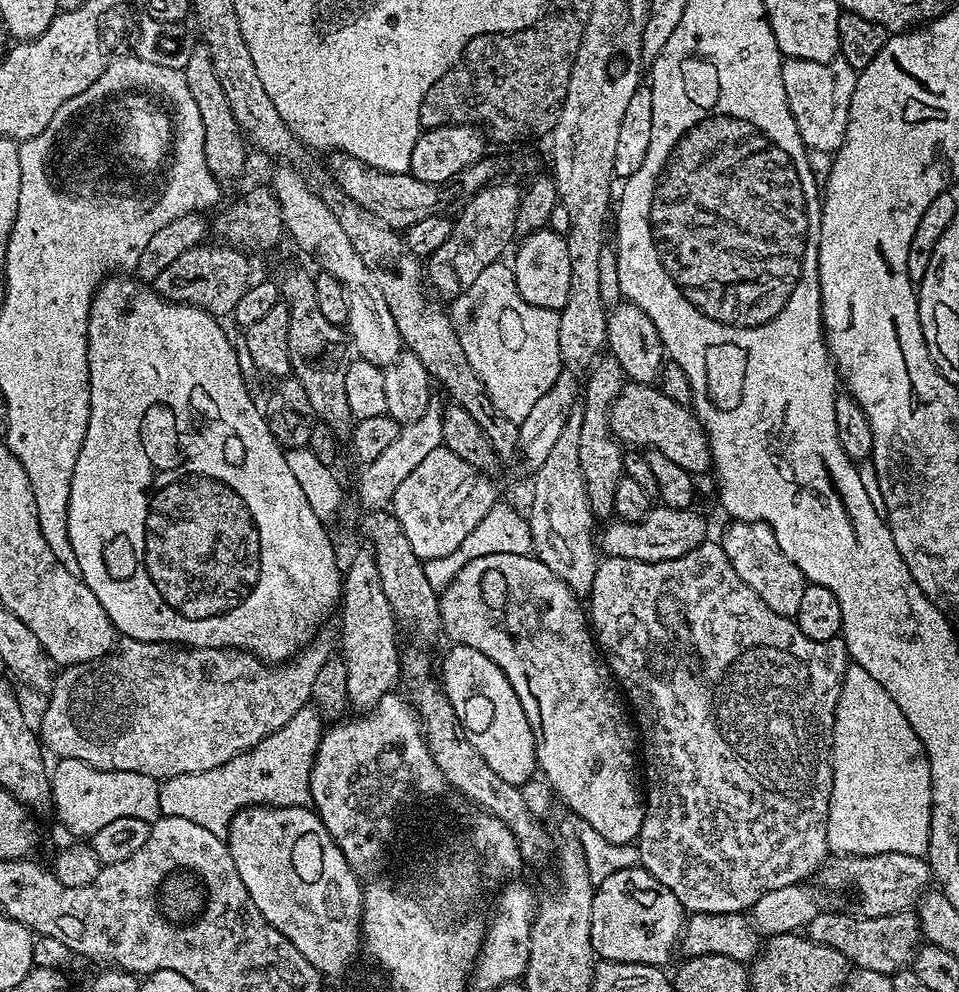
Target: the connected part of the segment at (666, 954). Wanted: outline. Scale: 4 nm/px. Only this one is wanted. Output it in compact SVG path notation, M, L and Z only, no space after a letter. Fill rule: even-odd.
M643 866L617 870L594 888L594 906L590 910L590 942L593 953L600 960L667 965L672 951L677 951L685 919L682 902L678 902L678 898L674 898L674 894L670 894L670 890L666 890L666 886L662 886L662 882L658 882L658 878L654 878L654 874L647 872Z

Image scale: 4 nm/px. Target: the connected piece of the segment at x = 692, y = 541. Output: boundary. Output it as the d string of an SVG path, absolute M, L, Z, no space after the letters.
M653 506L638 522L613 519L604 529L595 533L595 543L605 557L617 556L638 562L666 562L690 554L698 545L705 543L708 524L692 508L665 508Z

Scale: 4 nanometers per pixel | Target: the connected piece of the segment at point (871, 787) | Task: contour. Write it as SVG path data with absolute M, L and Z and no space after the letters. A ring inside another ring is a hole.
M849 663L836 699L832 735L832 793L826 826L829 853L869 856L893 852L924 856L928 850L931 817L932 775L923 742L914 734L910 722L906 722L906 714L902 714L898 702L862 666Z

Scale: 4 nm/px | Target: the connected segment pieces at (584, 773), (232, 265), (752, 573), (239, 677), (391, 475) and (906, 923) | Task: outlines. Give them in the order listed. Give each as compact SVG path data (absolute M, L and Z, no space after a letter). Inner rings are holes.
M486 554L486 558L474 558L474 562L466 562L466 566L462 566L462 570L458 570L456 580L450 582L450 586L446 586L442 590L439 597L440 627L443 635L445 637L448 635L452 644L470 646L474 650L486 654L486 658L490 658L490 662L496 663L499 668L503 669L519 698L526 718L532 728L536 730L536 767L541 773L544 771L543 779L558 797L559 803L561 800L573 812L573 817L576 820L590 822L590 826L594 826L594 830L598 830L598 834L602 834L602 838L606 838L606 842L633 843L639 837L644 821L642 772L638 767L638 732L626 711L622 693L616 681L612 679L608 665L604 663L603 659L598 658L596 641L592 635L590 620L586 615L586 608L581 597L573 593L549 567L544 566L540 560L536 559L535 555L523 556L522 554Z
M202 242L197 248L186 250L171 266L166 266L154 282L154 290L164 300L175 304L189 304L206 310L217 318L227 317L238 306L242 294L246 294L250 283L248 260L241 249L233 248L227 242L208 244ZM248 259L248 260L247 260Z
M732 520L729 528L721 536L718 543L722 550L726 550L726 558L730 558L730 566L734 566L738 578L774 610L774 614L795 617L798 605L802 602L802 590L806 583L802 570L778 546L774 534L768 525L762 522L746 522L745 520Z
M124 638L119 641L115 651L103 656L101 660L69 664L61 671L64 672L61 676L59 673L53 679L50 695L47 697L48 705L45 706L44 717L40 720L40 728L38 724L38 736L43 747L49 753L52 751L54 757L78 759L79 762L88 763L90 767L100 768L102 771L136 771L138 774L149 775L150 778L163 782L178 774L214 770L214 766L222 766L230 762L230 758L249 752L254 746L258 746L258 742L262 742L262 738L274 734L274 730L282 730L282 726L286 726L286 722L290 722L290 718L298 714L298 710L309 707L314 690L314 677L317 676L318 670L322 670L322 662L326 662L333 652L333 641L331 644L328 640L313 638L291 660L269 667L257 656L251 656L249 652L241 652L234 648L190 648L179 644L155 644Z
M433 402L429 404L426 414L422 414L422 418L418 418L418 422L410 422L401 427L398 438L394 438L394 443L384 451L379 458L374 458L374 462L363 465L364 473L360 476L360 485L357 486L356 492L360 495L360 500L364 506L384 506L389 503L394 494L394 490L398 490L398 486L402 486L402 482L410 473L415 470L422 461L434 454L434 450L438 450L444 443L442 438L442 430L444 429L444 413L441 405Z
M822 910L808 923L806 935L809 940L822 942L822 946L830 946L830 950L838 950L838 954L845 956L849 965L859 971L877 972L883 976L892 976L907 969L922 943L917 913L912 910L882 918Z

